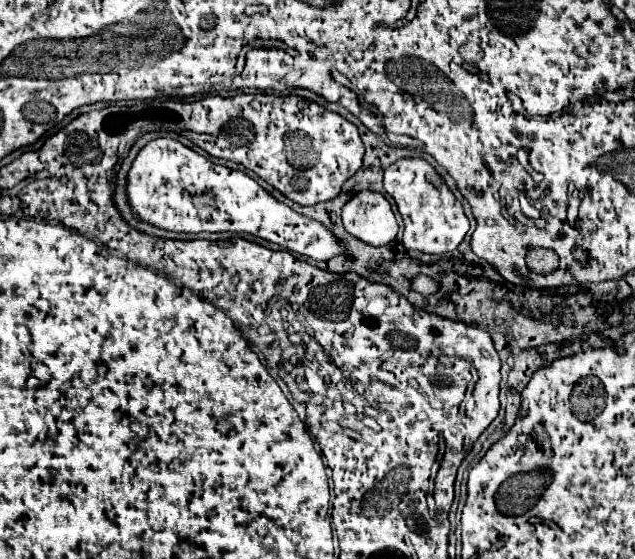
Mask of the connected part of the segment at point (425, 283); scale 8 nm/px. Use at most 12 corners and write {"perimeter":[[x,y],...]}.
{"perimeter":[[417,274],[411,280],[411,290],[429,296],[439,290],[439,282]]}

